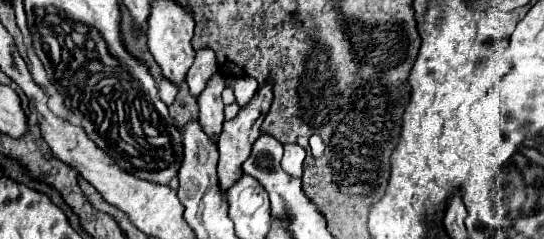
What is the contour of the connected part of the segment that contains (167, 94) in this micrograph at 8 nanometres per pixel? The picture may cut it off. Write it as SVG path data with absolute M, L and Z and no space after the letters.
M161 78L161 86L159 86L159 96L161 96L161 100L163 100L167 106L171 106L171 104L175 102L175 94L177 94L177 86L173 86L173 84L165 82L165 78Z

